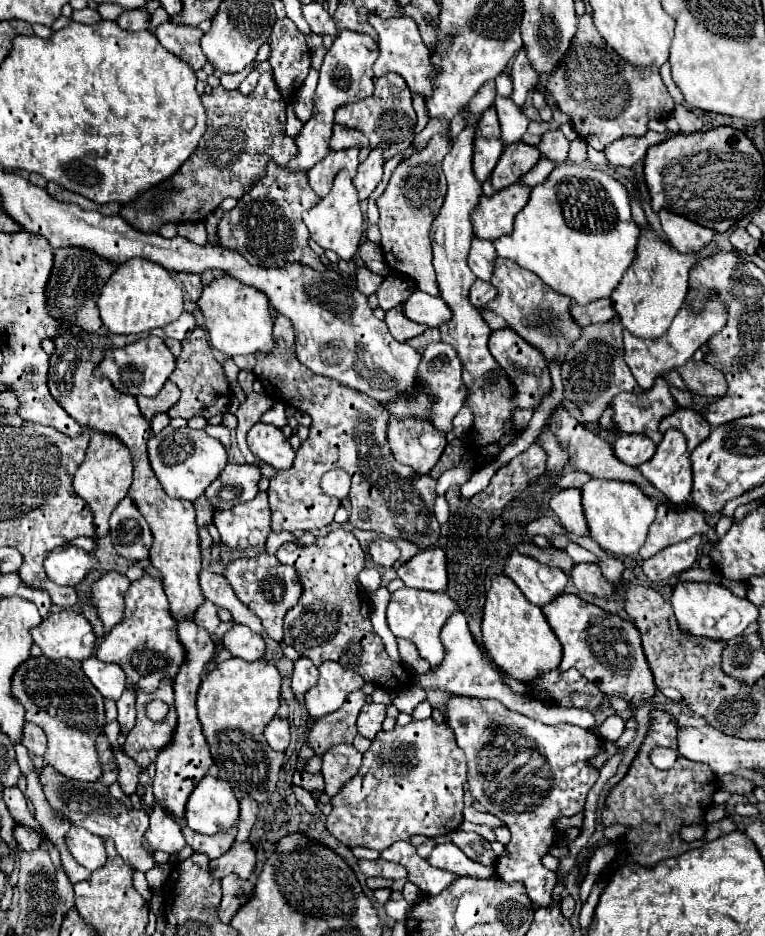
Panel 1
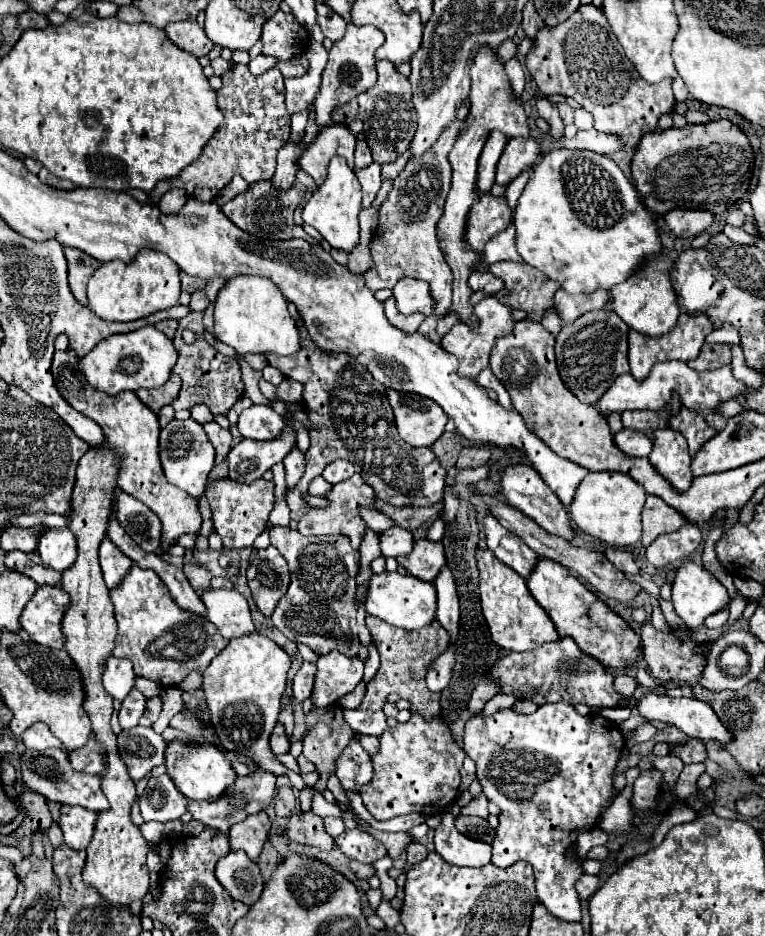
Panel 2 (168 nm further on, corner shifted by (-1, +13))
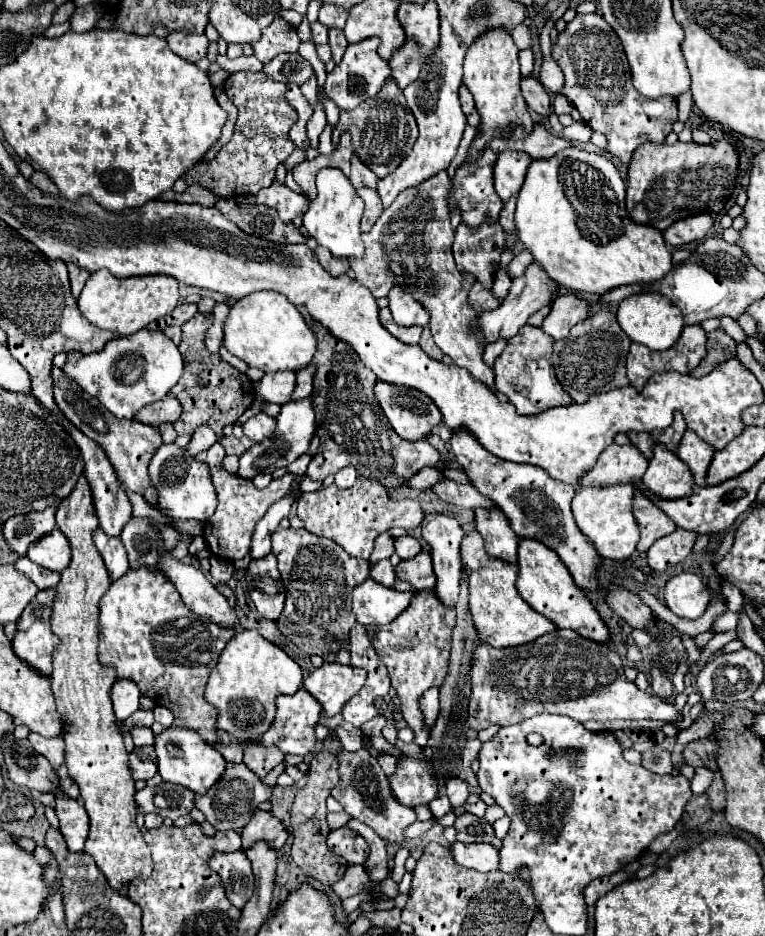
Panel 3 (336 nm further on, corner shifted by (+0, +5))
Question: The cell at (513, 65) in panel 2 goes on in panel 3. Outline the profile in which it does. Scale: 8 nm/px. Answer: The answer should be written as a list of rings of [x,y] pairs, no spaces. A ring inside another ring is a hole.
[[[531,49],[519,51],[519,65],[521,65],[521,77],[527,77],[533,73],[533,53]]]

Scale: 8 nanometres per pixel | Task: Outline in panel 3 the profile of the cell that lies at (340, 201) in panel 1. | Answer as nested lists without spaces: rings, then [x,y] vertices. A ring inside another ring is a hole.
[[[325,167],[317,173],[317,197],[311,201],[309,211],[303,215],[303,225],[307,233],[323,247],[327,247],[335,257],[361,257],[363,255],[363,241],[359,221],[363,215],[363,199],[351,187],[351,181],[333,167]]]

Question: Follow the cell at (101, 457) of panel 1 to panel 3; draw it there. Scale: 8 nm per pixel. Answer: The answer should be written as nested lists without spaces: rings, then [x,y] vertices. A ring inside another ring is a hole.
[[[85,475],[79,477],[73,493],[57,507],[57,527],[71,543],[71,563],[63,571],[57,585],[55,605],[51,611],[51,629],[61,639],[53,653],[51,689],[57,709],[63,715],[67,729],[65,739],[65,765],[69,775],[77,781],[81,801],[91,819],[91,831],[85,851],[95,859],[107,883],[119,891],[135,879],[143,881],[153,871],[151,851],[143,841],[143,833],[135,823],[135,781],[127,767],[127,751],[123,737],[115,725],[109,691],[115,683],[115,671],[99,661],[99,601],[107,593],[111,579],[105,563],[93,543],[93,533],[99,527],[95,515],[91,487]]]

